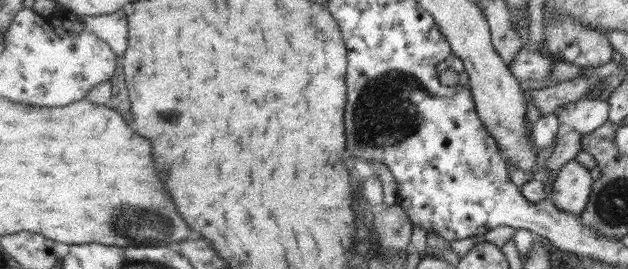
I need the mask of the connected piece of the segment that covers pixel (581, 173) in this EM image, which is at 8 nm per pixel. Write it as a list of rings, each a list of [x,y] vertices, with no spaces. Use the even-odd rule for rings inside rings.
[[[575,160],[566,161],[551,181],[547,199],[554,207],[579,217],[588,201],[592,182],[586,168]]]

